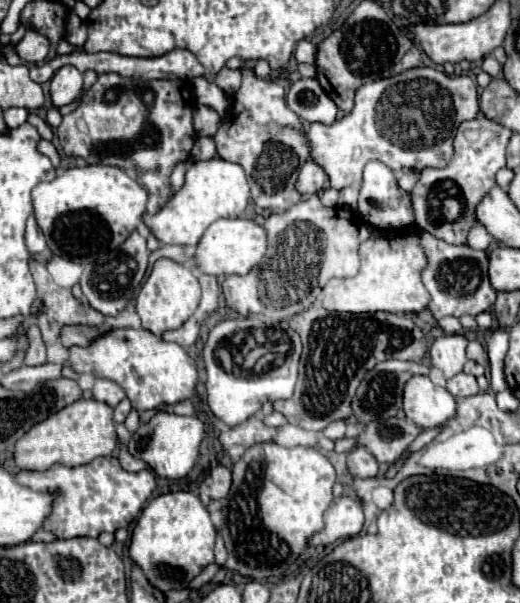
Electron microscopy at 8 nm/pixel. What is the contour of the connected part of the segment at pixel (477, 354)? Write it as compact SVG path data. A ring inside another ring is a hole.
M471 340L471 342L467 344L467 358L469 358L469 360L475 360L475 362L483 362L483 356L485 356L483 346L481 346L477 340Z

